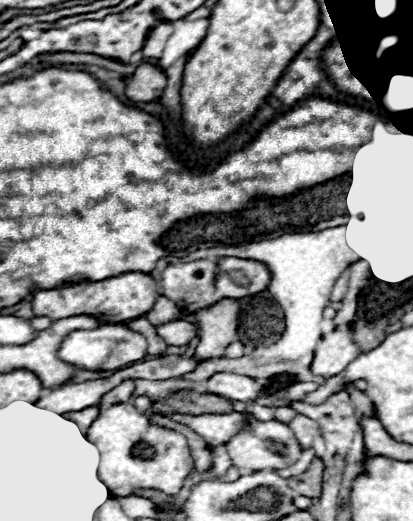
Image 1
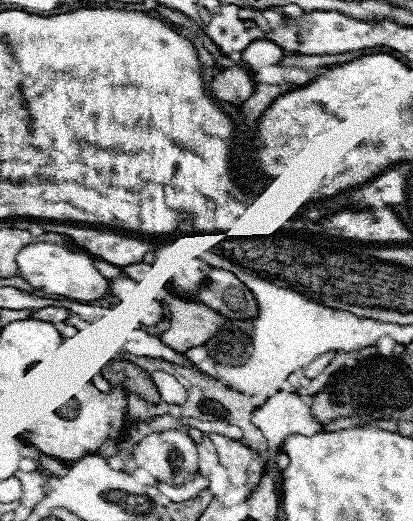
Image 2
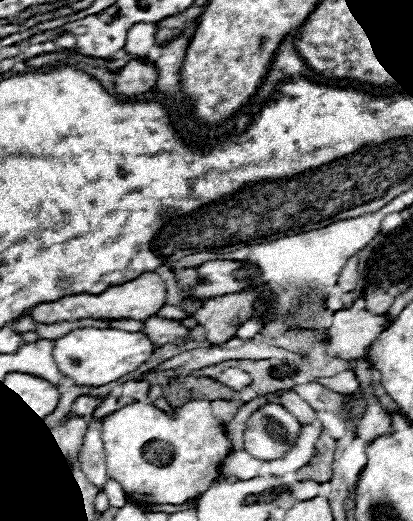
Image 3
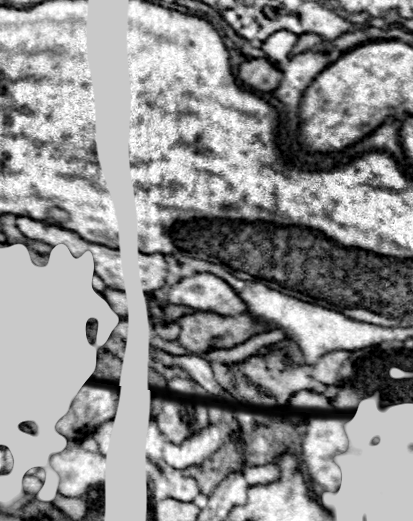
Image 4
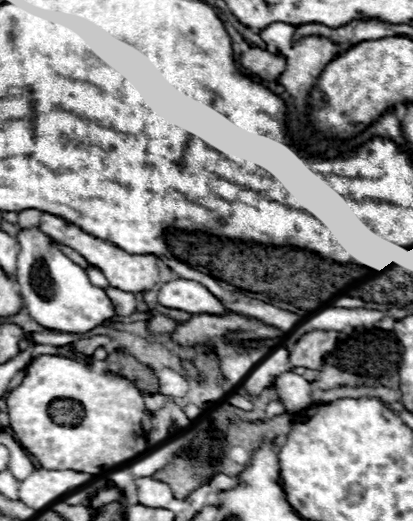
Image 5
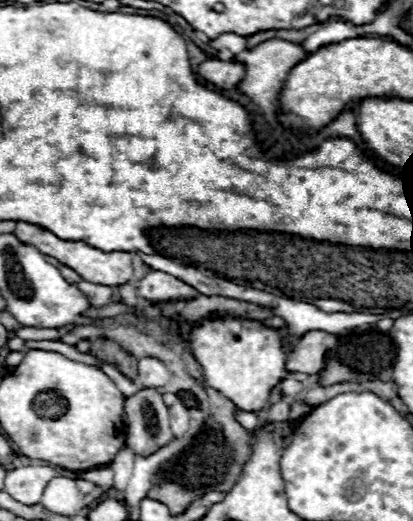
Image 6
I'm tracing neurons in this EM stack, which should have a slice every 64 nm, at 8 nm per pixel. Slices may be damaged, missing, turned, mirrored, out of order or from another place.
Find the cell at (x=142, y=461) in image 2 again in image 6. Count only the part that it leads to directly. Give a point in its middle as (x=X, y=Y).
(x=148, y=422)

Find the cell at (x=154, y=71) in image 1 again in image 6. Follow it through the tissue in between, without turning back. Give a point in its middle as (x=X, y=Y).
(x=227, y=75)

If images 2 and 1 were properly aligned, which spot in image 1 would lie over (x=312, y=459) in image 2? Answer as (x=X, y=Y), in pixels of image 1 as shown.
(x=387, y=369)

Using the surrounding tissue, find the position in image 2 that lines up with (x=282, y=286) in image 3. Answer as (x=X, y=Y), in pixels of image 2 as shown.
(x=262, y=335)

